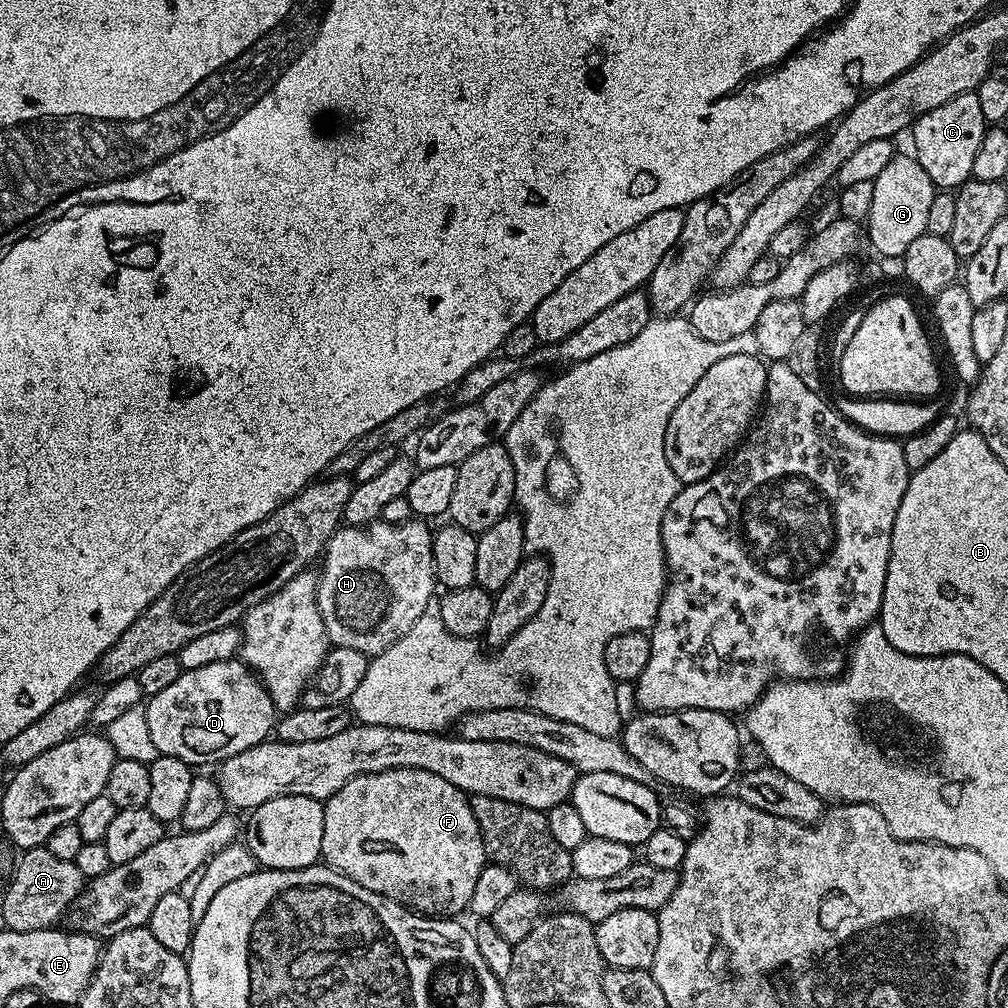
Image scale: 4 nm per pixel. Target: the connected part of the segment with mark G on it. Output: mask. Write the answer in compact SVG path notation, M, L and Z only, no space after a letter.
M893 155L890 162L882 169L882 174L872 181L874 199L870 201L870 214L866 221L866 240L877 248L880 256L904 255L906 246L914 242L914 238L928 231L926 217L930 210L930 202L934 202L937 187L932 183L930 174L922 170L915 155Z

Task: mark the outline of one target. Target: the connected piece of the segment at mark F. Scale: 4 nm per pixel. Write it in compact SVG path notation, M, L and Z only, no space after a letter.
M391 768L350 778L350 782L346 782L346 786L342 786L342 790L338 790L330 799L324 801L320 855L327 867L333 868L335 872L340 872L343 876L349 876L354 882L358 882L358 886L362 886L366 890L374 890L374 894L382 894L386 898L412 909L413 912L429 918L452 918L460 914L456 912L465 911L474 894L478 874L482 874L486 863L482 834L478 822L474 818L471 799L450 782L446 782L446 778L438 778L438 774L430 774L430 770L421 768Z

